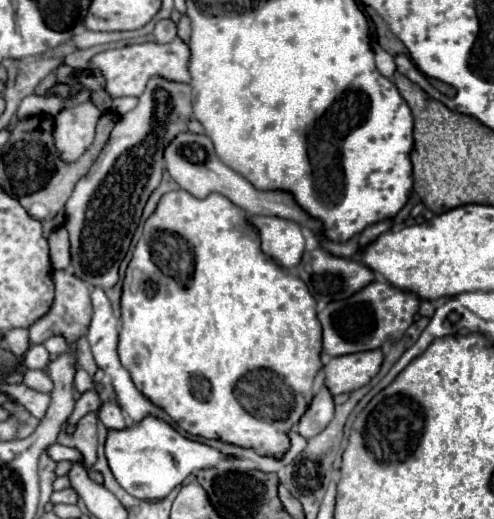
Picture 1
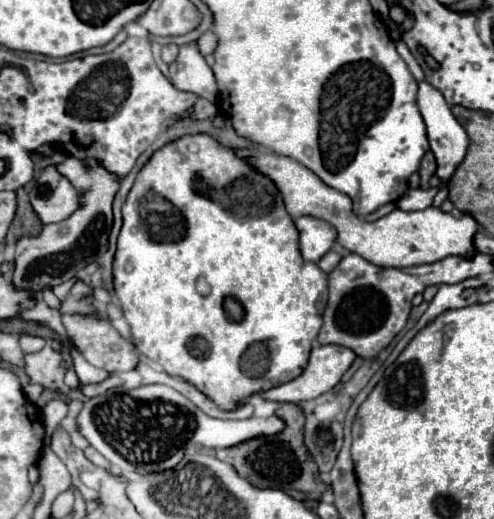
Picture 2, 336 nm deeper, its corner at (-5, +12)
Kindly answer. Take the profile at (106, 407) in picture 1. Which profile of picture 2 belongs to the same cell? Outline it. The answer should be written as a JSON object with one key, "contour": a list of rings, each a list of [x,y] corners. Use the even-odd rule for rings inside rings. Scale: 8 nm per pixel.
{"contour":[[[71,348],[71,356],[73,356],[73,370],[77,372],[79,376],[79,382],[85,386],[85,384],[95,384],[95,382],[101,382],[105,380],[109,374],[101,368],[95,368],[93,364],[89,364],[81,352],[77,352],[75,348]]]}

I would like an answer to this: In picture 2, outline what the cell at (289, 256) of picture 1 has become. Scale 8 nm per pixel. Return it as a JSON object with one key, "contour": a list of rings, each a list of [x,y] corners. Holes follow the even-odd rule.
{"contour":[[[301,216],[295,220],[295,226],[299,230],[299,244],[301,254],[309,262],[319,262],[337,242],[337,232],[331,224],[325,220],[313,218],[313,216]]]}

